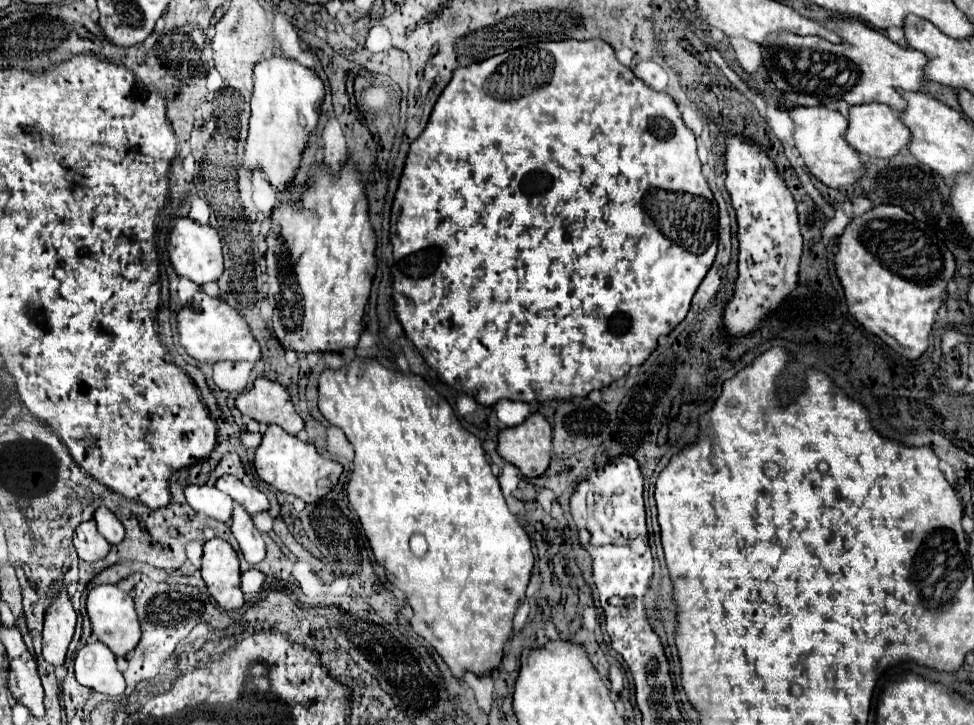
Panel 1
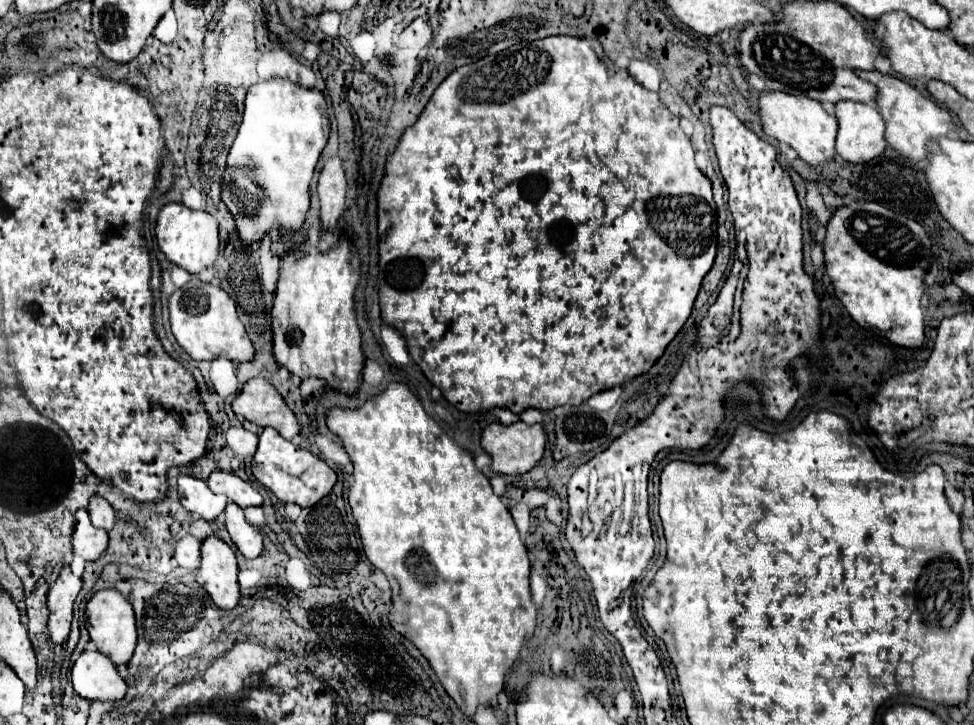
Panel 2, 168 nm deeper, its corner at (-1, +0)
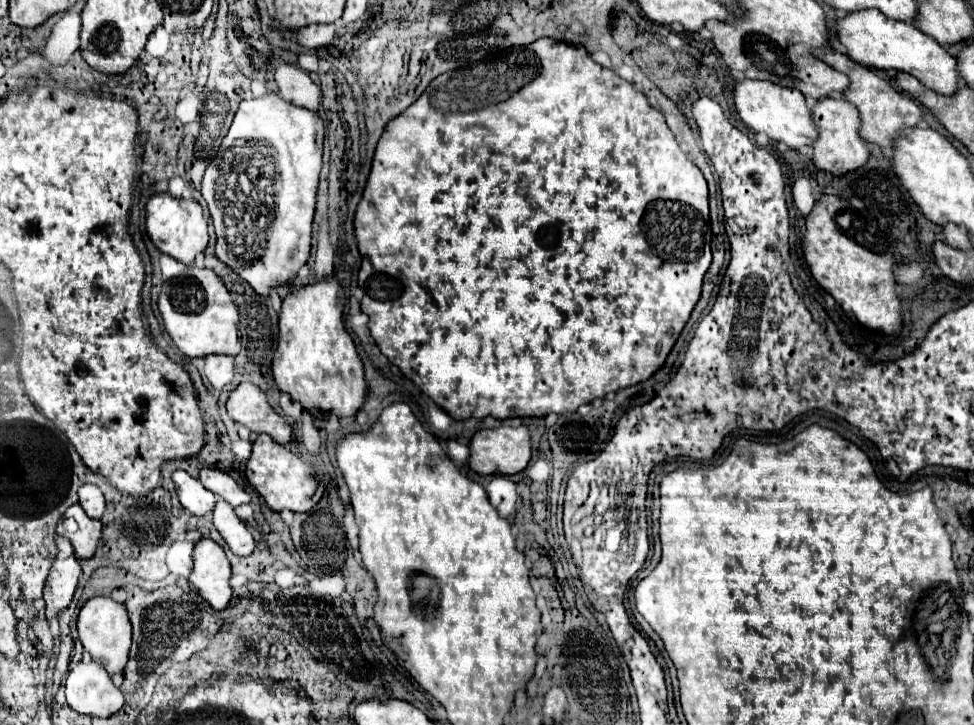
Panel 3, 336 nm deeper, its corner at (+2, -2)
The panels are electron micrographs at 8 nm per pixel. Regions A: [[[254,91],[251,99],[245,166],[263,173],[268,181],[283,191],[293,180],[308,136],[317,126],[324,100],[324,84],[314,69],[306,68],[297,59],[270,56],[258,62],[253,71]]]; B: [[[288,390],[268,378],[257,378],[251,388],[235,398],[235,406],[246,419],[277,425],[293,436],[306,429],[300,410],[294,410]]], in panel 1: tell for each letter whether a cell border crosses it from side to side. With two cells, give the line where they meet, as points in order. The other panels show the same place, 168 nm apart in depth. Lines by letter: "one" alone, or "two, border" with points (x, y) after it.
A: one
B: one

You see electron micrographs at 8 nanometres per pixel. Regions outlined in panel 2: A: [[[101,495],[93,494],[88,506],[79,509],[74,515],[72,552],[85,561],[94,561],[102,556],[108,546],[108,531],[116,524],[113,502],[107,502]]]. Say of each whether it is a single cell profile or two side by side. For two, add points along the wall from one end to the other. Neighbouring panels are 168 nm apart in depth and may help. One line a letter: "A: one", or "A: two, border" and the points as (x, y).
A: two, border (86, 508), (90, 521), (97, 527), (103, 527), (107, 531)

